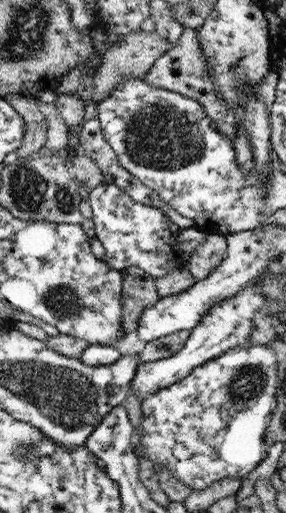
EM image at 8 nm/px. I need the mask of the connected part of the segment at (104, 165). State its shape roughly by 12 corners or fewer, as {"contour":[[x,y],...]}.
{"contour":[[100,120],[80,125],[80,143],[105,184],[161,209],[181,228],[194,226],[152,188],[119,165]]}

